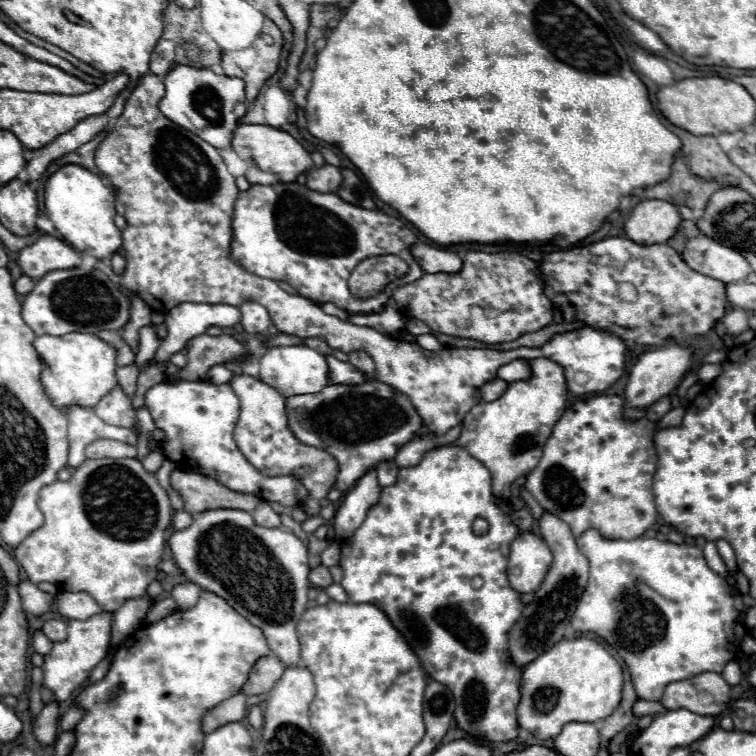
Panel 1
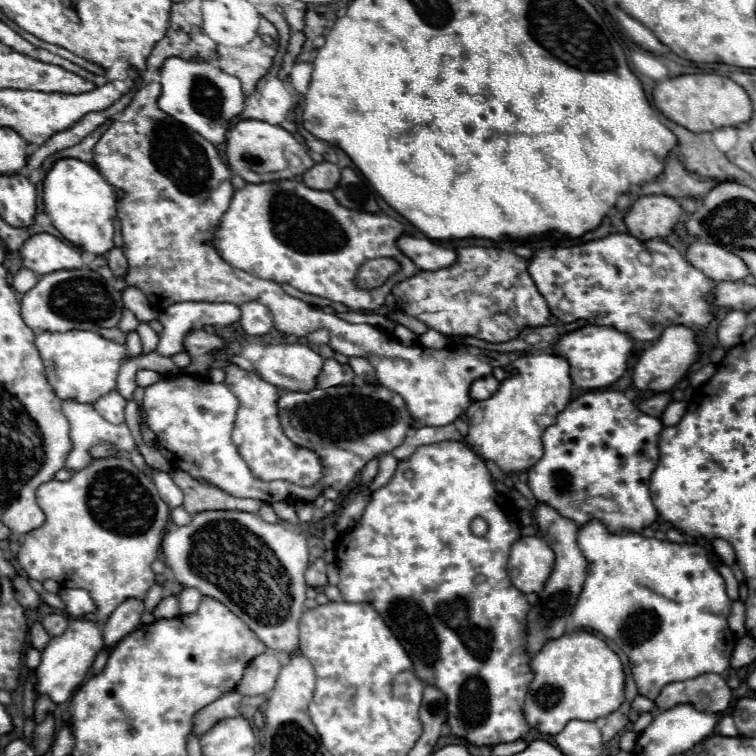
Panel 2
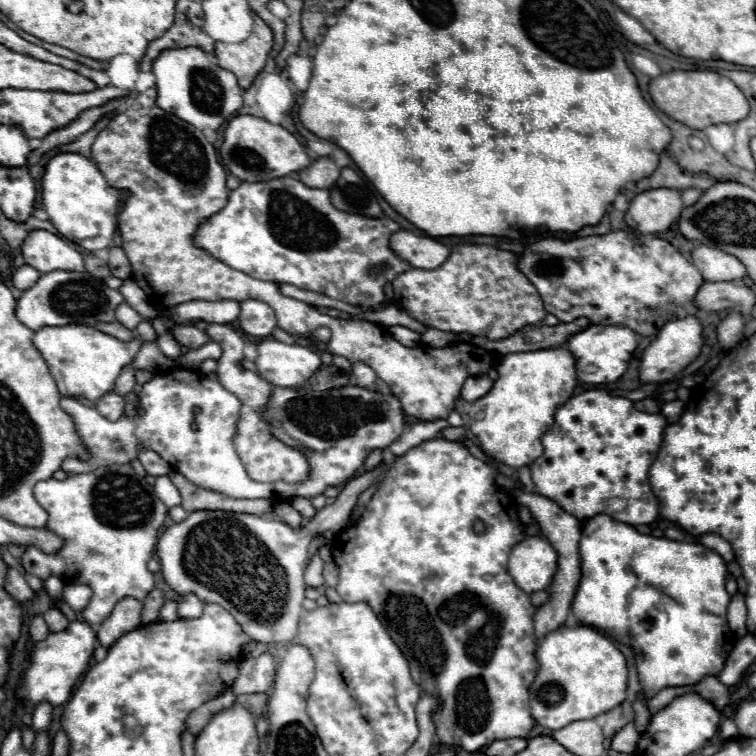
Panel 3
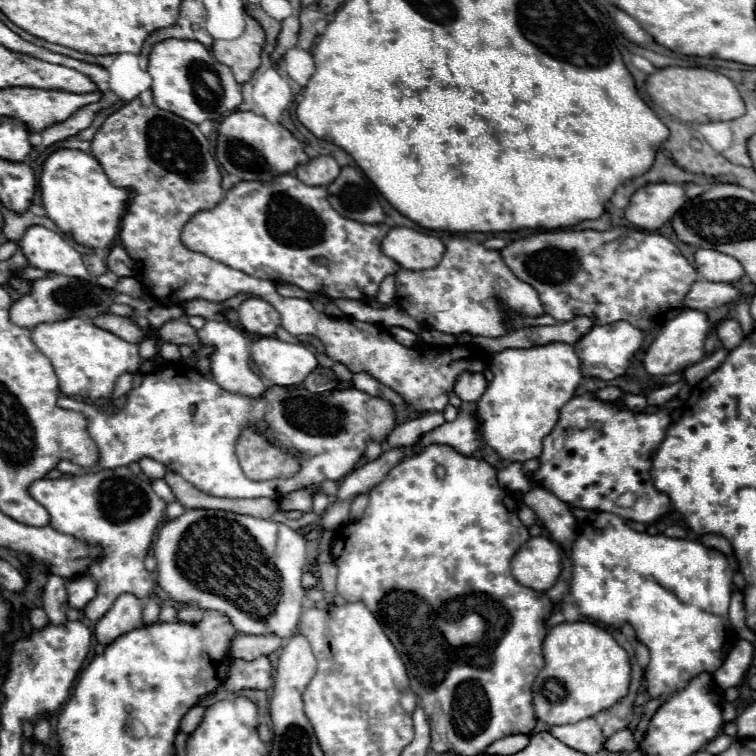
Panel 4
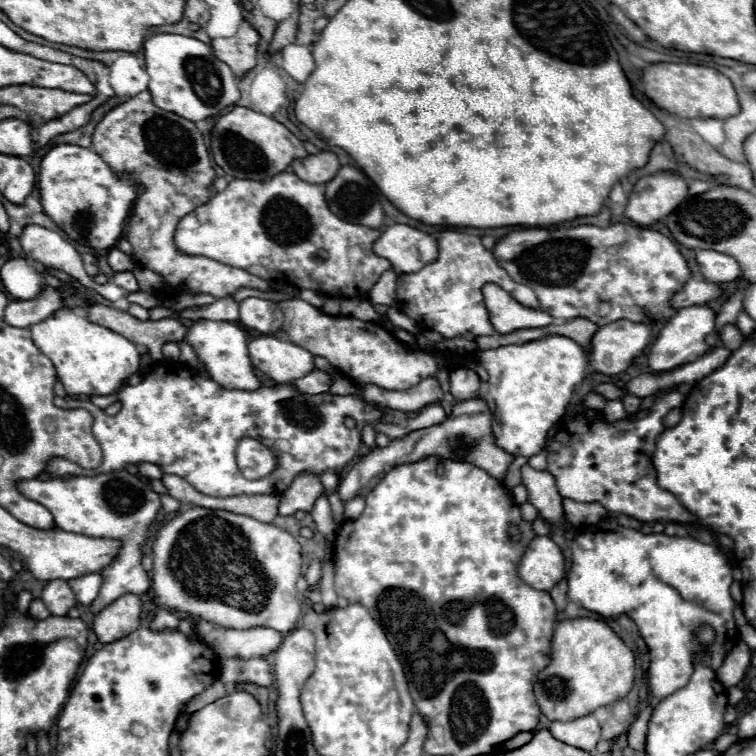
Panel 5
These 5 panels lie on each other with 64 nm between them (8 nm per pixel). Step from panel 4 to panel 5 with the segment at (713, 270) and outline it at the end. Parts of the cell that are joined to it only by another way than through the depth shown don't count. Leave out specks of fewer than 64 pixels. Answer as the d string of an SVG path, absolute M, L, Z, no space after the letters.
M696 250L696 262L700 266L702 276L708 282L724 284L738 280L742 276L742 270L736 264L736 260L732 260L732 256L716 250Z

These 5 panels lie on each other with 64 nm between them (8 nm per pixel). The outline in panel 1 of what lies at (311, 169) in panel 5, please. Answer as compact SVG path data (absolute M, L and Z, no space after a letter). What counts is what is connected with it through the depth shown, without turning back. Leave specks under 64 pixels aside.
M324 164L322 168L314 168L308 172L306 186L314 192L336 192L342 184L340 168Z

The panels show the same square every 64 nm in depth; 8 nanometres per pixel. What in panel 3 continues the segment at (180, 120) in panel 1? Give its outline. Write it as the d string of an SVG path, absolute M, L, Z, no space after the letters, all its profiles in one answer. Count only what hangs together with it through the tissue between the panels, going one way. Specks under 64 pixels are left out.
M200 48L164 50L154 62L152 72L156 76L158 90L156 104L164 112L178 116L198 130L210 128L218 132L228 122L228 118L232 118L242 108L242 88L238 86L238 80L232 76L232 72L224 72L212 62L212 56Z

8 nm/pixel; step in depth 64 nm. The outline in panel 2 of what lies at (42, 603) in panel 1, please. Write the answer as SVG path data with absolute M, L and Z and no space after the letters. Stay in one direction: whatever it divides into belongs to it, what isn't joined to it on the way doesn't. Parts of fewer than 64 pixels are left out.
M16 576L16 580L12 582L14 584L14 590L16 590L16 600L28 608L28 610L34 610L42 604L42 598L40 594L30 586L28 578L22 578L22 576Z

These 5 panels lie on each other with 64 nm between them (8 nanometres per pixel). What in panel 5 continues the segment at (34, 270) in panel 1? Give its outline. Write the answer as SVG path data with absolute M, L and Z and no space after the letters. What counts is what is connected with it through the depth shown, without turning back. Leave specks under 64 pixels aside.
M30 224L24 228L20 236L20 246L26 258L34 260L36 264L44 268L62 270L74 280L78 280L82 286L94 288L96 282L86 274L78 250L68 240L64 240L58 232Z

